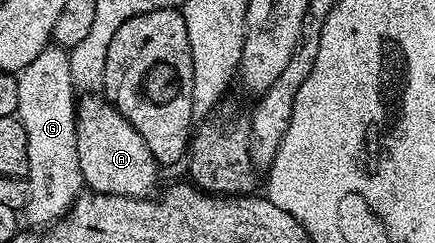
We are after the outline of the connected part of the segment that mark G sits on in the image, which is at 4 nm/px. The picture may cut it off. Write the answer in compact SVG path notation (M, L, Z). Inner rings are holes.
M51 43L17 77L19 103L16 118L27 135L29 198L23 217L33 227L48 227L69 212L73 201L83 192L79 151L77 150L77 103L71 63L66 50Z

